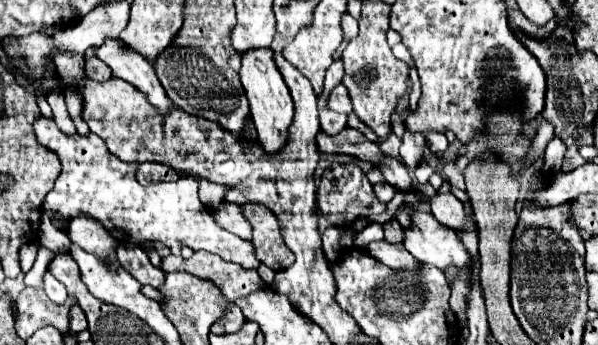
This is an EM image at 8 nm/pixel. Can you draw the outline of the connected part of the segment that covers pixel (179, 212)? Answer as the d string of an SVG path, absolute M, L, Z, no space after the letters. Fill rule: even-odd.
M38 118L36 122L36 134L40 136L38 140L44 142L46 148L54 150L62 162L62 172L54 184L54 188L46 194L42 208L46 210L49 218L54 220L54 216L62 216L65 232L69 223L74 216L78 214L88 214L96 220L100 220L104 224L104 228L118 240L126 240L132 244L142 244L144 240L158 240L164 246L170 248L172 254L180 256L182 246L188 246L192 250L208 250L212 254L218 254L222 260L226 262L236 262L242 268L258 268L260 260L254 256L254 246L252 242L224 230L218 226L218 222L214 220L212 212L204 212L206 208L202 208L202 202L198 198L198 182L192 178L180 178L174 182L159 182L150 184L150 186L142 186L136 180L136 168L138 164L126 164L122 160L118 160L108 148L104 140L68 140L68 136L64 136L58 126L54 124L54 120L46 120L46 118Z

